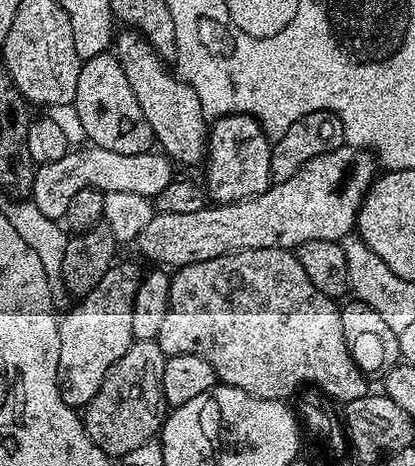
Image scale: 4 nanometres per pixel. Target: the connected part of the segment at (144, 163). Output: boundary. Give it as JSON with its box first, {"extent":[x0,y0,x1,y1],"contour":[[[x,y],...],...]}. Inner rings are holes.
{"extent":[30,144,175,220],"contour":[[[93,144],[87,147],[87,150],[71,149],[60,160],[52,160],[52,164],[35,169],[30,198],[44,216],[55,220],[65,219],[68,204],[76,192],[99,190],[103,195],[108,192],[136,192],[136,196],[153,200],[160,192],[164,192],[164,188],[168,188],[170,182],[175,181],[175,167],[161,152],[124,156],[124,152],[108,152],[108,148]]]}

